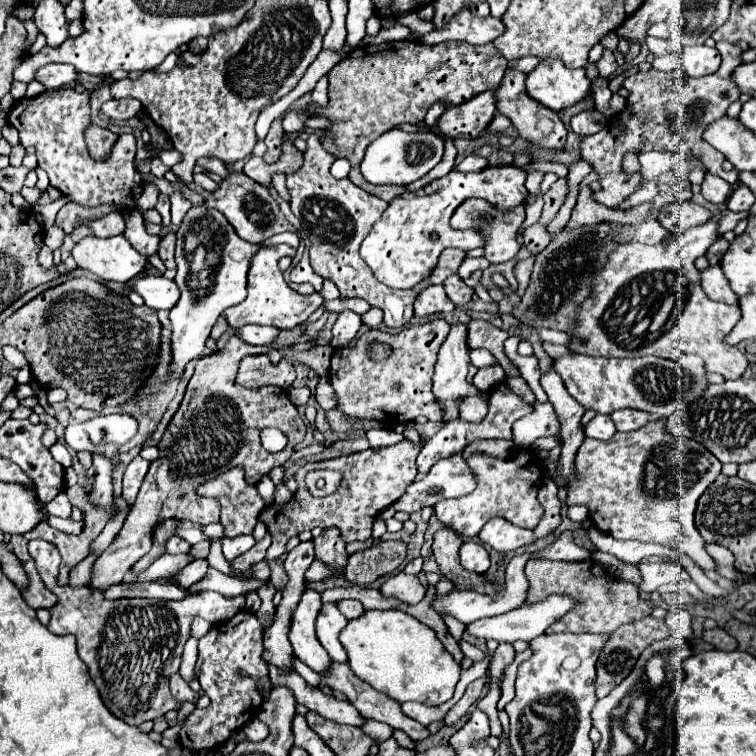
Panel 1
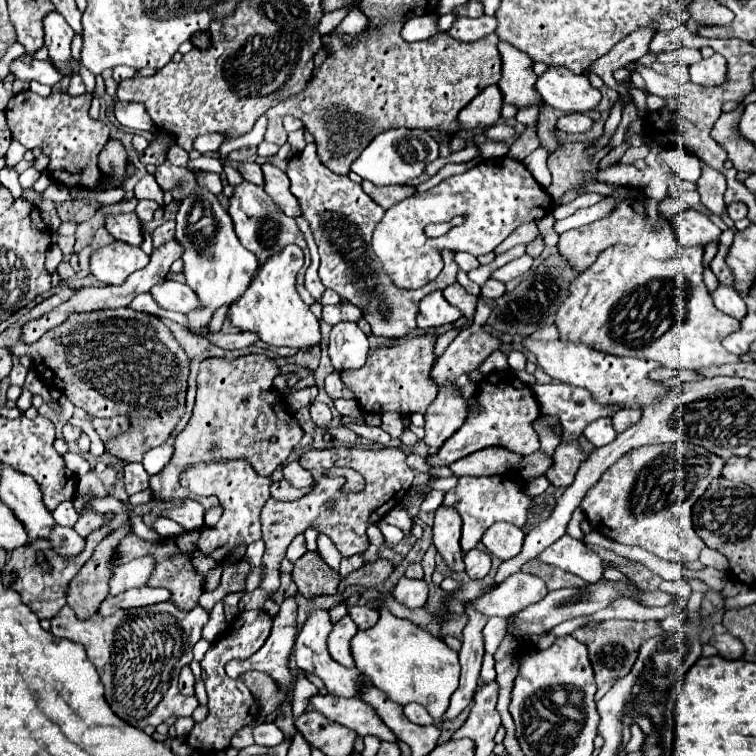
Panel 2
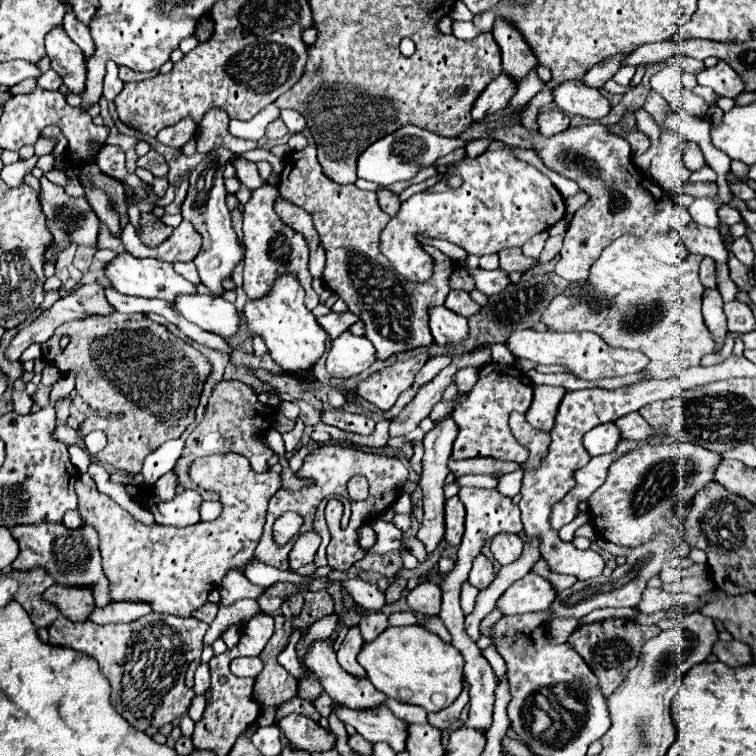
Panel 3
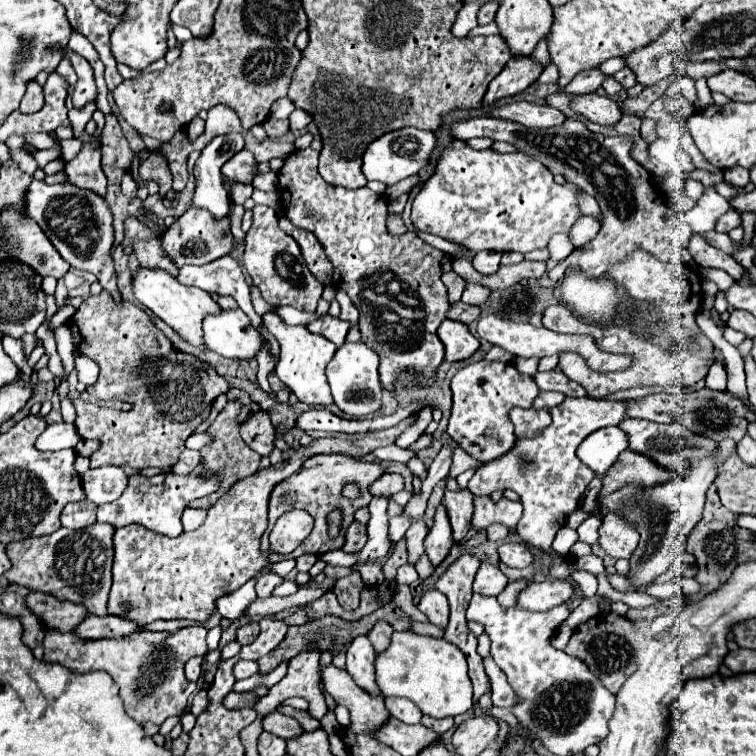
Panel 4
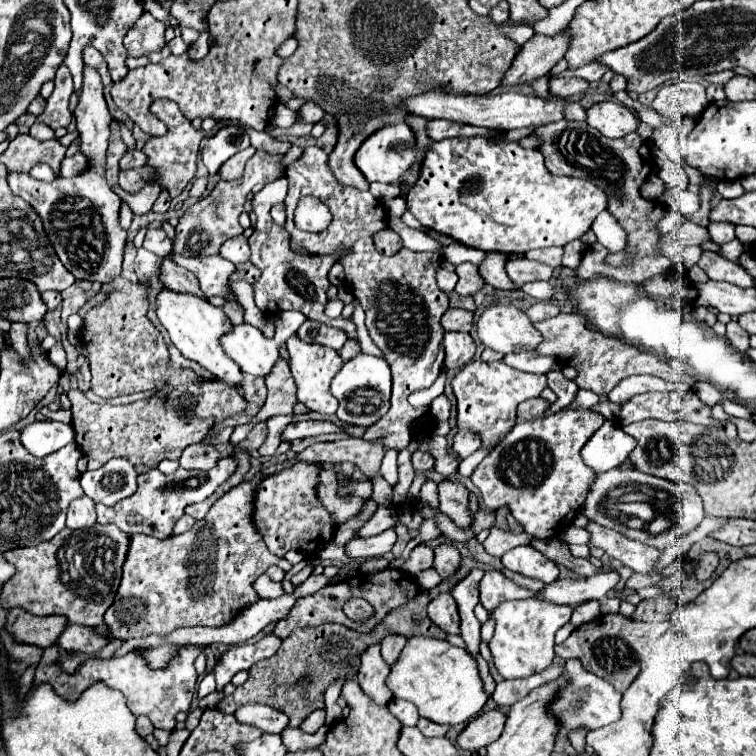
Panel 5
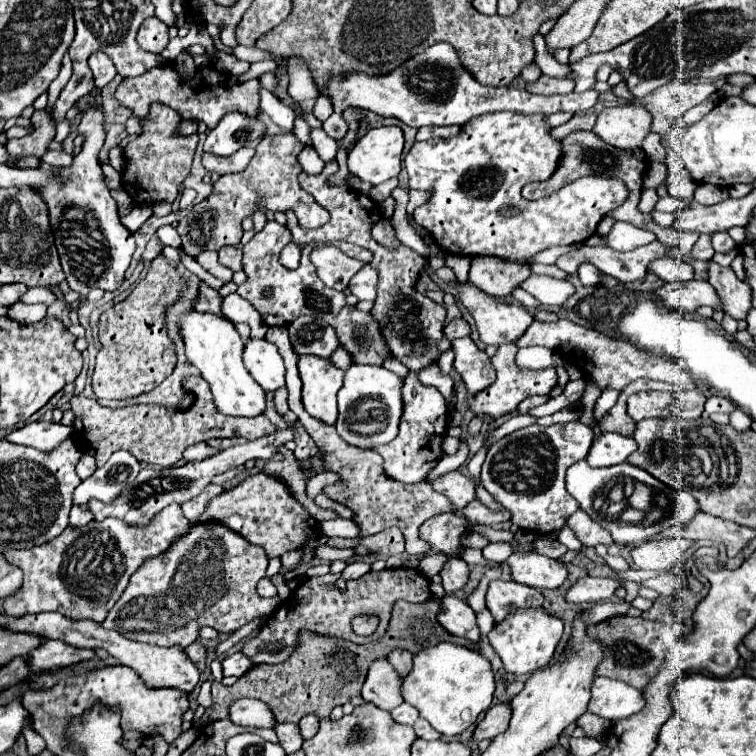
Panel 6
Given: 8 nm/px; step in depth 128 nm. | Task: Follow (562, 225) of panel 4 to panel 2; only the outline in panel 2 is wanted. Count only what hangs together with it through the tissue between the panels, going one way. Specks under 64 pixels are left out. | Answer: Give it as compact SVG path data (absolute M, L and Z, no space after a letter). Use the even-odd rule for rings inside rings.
M508 156L484 160L478 168L464 174L446 178L428 192L414 194L386 210L384 218L376 224L372 236L372 250L382 264L386 276L406 290L420 288L434 280L442 270L442 250L470 252L474 256L492 252L516 226L528 220L542 218L550 210L550 196L532 178L528 168ZM466 214L468 222L450 228L440 238L428 238L424 228L436 222L450 222L454 216Z

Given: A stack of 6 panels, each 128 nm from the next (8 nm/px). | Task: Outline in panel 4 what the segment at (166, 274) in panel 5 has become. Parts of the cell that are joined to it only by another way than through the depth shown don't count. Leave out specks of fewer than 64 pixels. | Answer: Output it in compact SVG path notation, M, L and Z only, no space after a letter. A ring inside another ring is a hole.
M128 216L124 220L124 248L132 248L140 266L156 266L172 272L174 276L178 274L178 268L164 256L160 248L160 238L150 230L144 228L134 216Z

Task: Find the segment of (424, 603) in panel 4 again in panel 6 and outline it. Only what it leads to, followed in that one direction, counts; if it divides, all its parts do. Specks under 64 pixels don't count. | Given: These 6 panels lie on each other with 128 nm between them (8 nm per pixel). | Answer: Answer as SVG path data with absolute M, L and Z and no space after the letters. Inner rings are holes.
M446 594L442 598L442 608L440 608L438 620L454 636L462 636L472 642L478 642L478 638L480 638L474 610L464 600L460 600L456 596Z

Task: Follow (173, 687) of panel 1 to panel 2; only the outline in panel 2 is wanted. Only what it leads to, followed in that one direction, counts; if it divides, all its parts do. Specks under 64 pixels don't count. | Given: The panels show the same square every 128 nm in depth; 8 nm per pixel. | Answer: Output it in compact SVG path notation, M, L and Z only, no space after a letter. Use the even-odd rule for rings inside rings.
M184 666L180 670L180 676L178 676L178 690L186 696L194 696L194 676L192 676L192 670L190 666Z

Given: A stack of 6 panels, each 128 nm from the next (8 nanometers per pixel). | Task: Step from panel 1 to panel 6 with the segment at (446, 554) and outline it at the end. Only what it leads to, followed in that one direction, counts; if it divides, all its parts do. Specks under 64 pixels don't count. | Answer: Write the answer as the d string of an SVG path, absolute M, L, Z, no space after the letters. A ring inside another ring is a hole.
M448 472L432 482L434 490L444 494L456 510L462 510L474 498L474 482L460 472Z

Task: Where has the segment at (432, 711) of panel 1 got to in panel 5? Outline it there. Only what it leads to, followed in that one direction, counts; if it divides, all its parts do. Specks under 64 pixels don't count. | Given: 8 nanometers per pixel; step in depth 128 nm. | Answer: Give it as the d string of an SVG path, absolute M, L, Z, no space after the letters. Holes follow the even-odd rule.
M392 698L388 702L388 708L404 726L416 726L418 710L416 710L416 706L412 702L406 702L406 700L400 700L400 698Z

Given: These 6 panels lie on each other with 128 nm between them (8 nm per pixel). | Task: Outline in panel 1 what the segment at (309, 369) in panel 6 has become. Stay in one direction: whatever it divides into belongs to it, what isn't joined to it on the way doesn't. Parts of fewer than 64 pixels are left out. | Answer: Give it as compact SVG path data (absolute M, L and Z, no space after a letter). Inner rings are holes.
M276 244L272 248L260 246L258 252L250 260L250 270L248 270L248 296L236 306L230 306L224 316L232 328L242 328L246 324L266 324L266 326L278 326L278 328L294 328L302 322L306 322L312 312L316 312L322 304L319 292L313 292L310 296L294 292L282 278L282 270L278 268L276 260L280 256L286 256L286 244Z

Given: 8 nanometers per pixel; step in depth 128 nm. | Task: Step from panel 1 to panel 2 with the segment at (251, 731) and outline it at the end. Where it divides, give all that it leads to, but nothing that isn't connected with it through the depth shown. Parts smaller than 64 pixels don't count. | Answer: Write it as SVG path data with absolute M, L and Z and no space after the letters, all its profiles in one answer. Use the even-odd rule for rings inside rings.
M264 722L254 726L252 734L254 734L254 742L260 746L276 746L284 738L282 730L274 722Z

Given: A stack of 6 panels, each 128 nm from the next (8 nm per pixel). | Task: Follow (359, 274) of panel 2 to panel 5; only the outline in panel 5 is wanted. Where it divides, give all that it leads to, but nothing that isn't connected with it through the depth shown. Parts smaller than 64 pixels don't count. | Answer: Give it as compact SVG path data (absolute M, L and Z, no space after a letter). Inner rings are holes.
M316 146L304 148L302 156L290 162L284 170L288 180L286 194L286 224L290 232L290 246L294 252L306 250L308 254L344 254L338 258L338 264L344 268L344 286L354 294L360 306L366 312L366 328L372 342L384 352L384 358L392 370L392 396L390 410L384 414L376 426L366 430L368 440L382 436L386 448L402 450L420 430L420 424L430 422L428 408L412 408L408 396L414 390L430 388L438 374L442 372L444 348L440 316L448 310L450 298L436 284L436 272L440 270L442 256L438 252L414 252L402 248L394 256L384 256L374 248L374 234L388 226L388 216L384 212L382 200L374 198L368 190L356 190L352 186L342 186L336 182L332 172L328 172L328 154ZM302 196L314 196L322 200L334 220L328 230L318 234L298 230L294 226L294 208Z

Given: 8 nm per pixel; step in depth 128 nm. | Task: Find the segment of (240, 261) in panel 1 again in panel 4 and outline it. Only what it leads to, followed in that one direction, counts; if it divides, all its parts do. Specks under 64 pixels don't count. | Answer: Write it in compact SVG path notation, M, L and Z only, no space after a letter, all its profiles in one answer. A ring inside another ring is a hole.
M224 134L214 138L194 164L196 188L192 194L192 206L204 208L214 220L222 220L230 210L230 196L224 188L222 166L244 148L240 134Z

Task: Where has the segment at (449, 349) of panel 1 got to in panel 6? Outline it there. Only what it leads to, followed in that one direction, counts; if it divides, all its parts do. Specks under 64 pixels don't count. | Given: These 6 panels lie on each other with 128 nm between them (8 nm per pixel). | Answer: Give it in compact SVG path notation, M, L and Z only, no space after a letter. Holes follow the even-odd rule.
M448 558L440 576L446 592L460 590L468 580L468 564L462 558Z

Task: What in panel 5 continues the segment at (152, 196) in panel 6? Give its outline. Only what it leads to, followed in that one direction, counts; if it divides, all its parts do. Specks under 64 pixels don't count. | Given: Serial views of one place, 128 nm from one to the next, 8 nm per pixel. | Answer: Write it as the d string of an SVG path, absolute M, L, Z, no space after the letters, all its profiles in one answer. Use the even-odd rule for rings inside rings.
M166 98L154 100L150 110L152 110L154 116L158 116L168 126L168 134L160 136L160 138L152 138L150 142L146 142L142 152L148 156L148 166L152 166L160 174L162 186L170 192L172 198L176 198L176 196L180 196L180 192L188 186L195 176L198 146L200 146L200 140L206 136L206 132L204 130L194 130L188 119L180 112L178 106L172 100L166 100Z

